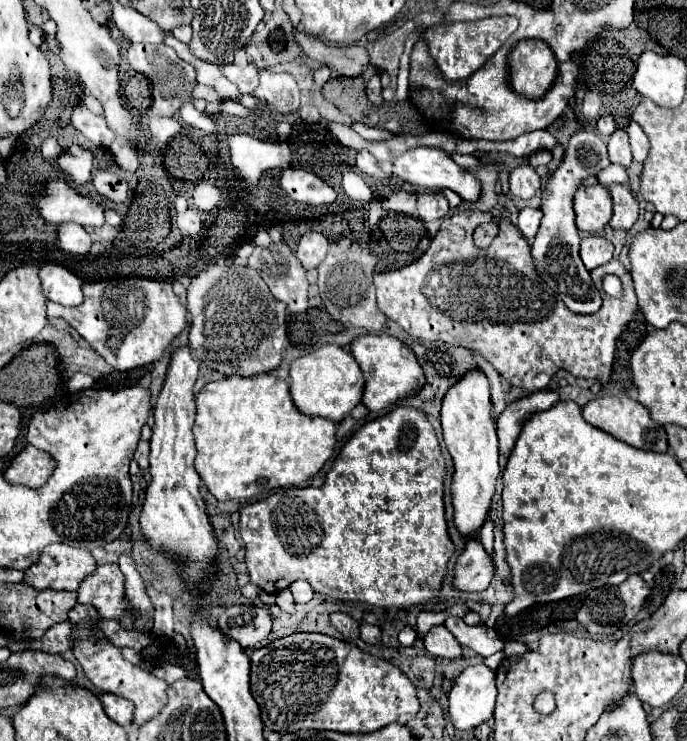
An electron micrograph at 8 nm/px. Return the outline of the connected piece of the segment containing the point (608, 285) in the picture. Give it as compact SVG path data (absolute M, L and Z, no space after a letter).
M606 275L603 279L603 288L605 292L613 297L622 295L622 283L614 275Z

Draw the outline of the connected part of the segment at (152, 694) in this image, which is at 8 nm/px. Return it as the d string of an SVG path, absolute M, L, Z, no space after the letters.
M80 621L74 623L74 631L72 631L72 653L76 657L76 661L82 665L86 677L98 687L98 689L110 689L114 695L120 695L128 701L132 701L136 705L134 711L134 721L138 725L146 723L148 719L152 719L168 701L166 695L166 681L154 677L150 671L140 669L138 665L132 665L130 661L124 661L120 647L112 645L104 633L98 631L94 621Z

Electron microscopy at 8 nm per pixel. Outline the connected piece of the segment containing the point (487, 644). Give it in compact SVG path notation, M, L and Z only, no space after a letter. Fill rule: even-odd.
M448 619L446 625L460 645L474 649L482 657L490 657L504 649L504 641L492 628L482 625L469 626L462 619Z

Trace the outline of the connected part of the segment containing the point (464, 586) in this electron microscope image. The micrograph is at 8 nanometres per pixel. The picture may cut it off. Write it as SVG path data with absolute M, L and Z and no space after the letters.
M470 539L454 565L452 585L458 591L484 591L494 577L494 563L482 543Z

